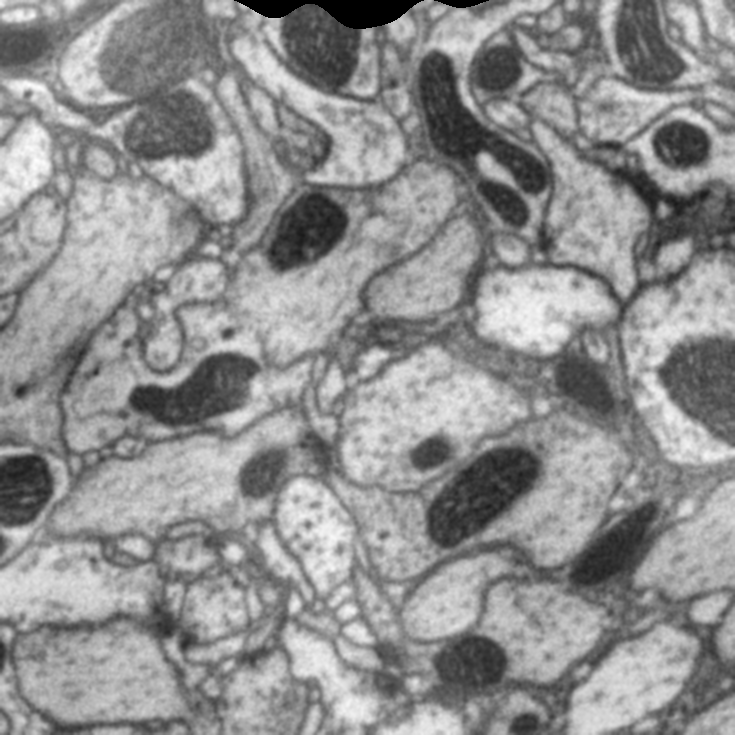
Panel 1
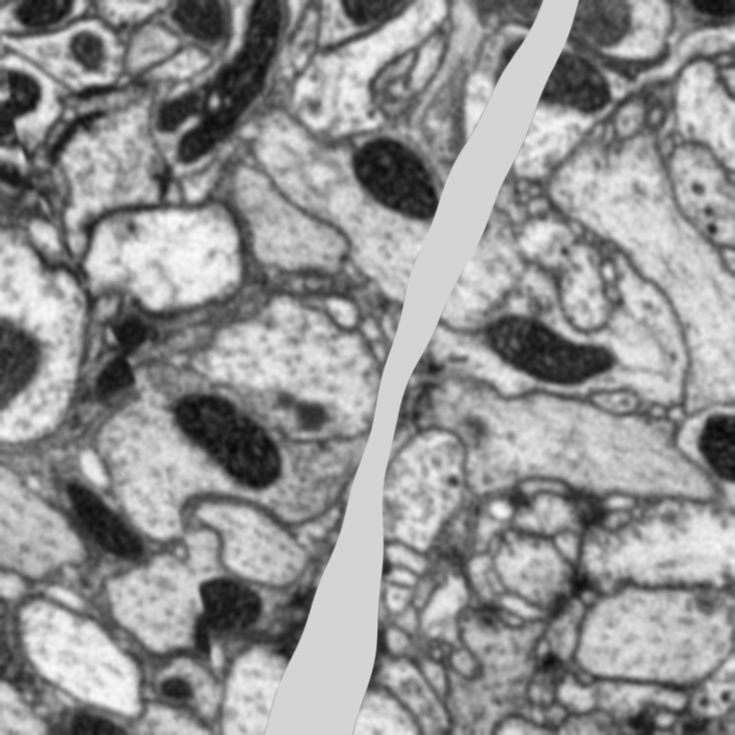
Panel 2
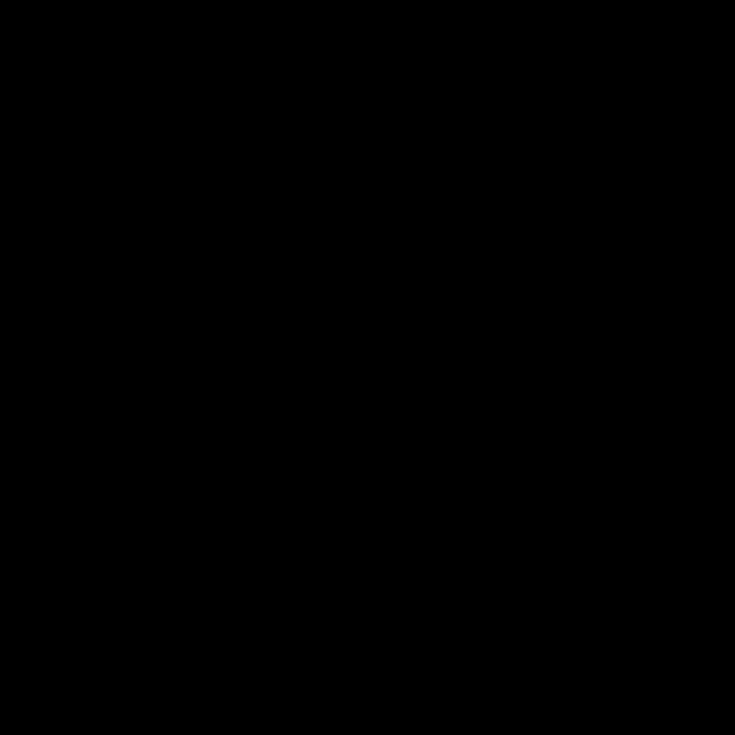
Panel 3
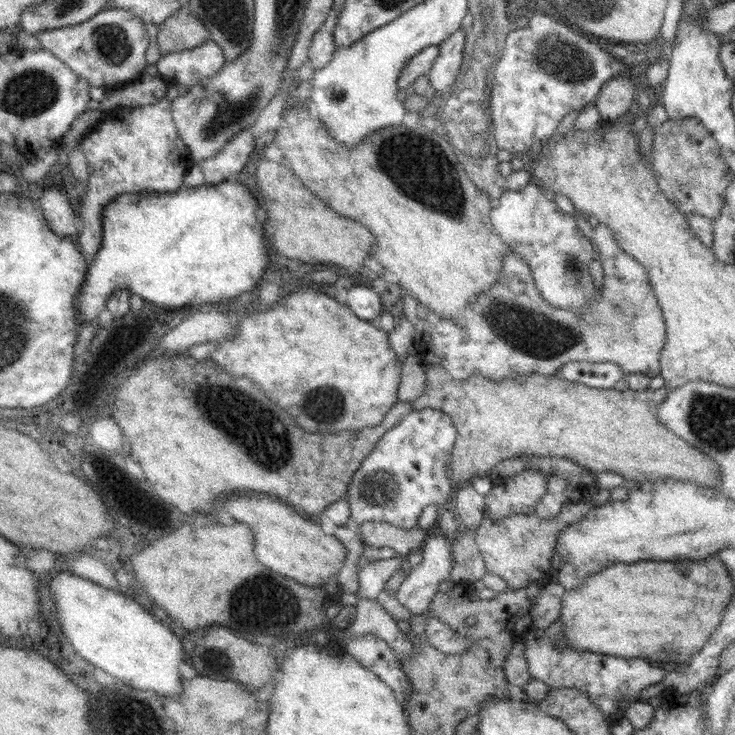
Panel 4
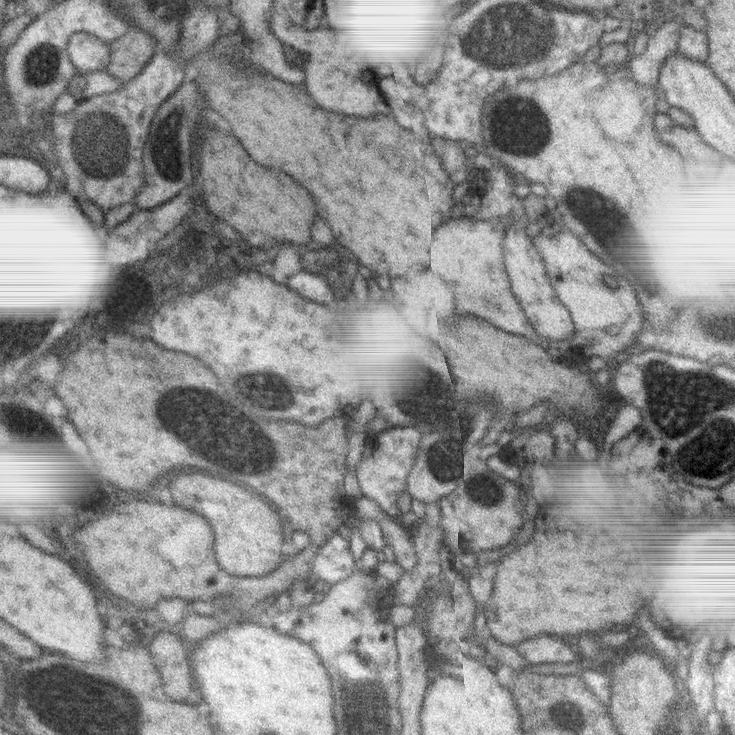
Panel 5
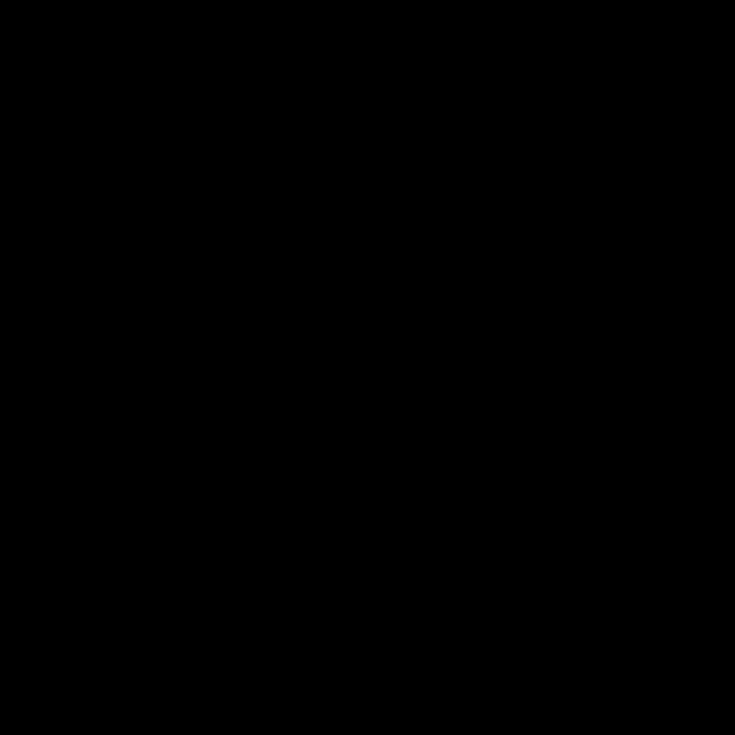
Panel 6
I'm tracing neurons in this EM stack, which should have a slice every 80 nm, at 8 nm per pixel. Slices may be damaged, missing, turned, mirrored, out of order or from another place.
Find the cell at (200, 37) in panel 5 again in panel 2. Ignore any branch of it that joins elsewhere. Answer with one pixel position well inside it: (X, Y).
(113, 163)

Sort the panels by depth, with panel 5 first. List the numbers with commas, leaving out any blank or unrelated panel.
5, 1, 2, 4

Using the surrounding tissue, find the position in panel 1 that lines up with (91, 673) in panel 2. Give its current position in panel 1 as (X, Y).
(609, 706)

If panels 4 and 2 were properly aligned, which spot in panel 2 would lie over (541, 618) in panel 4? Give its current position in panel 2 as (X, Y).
(562, 644)

